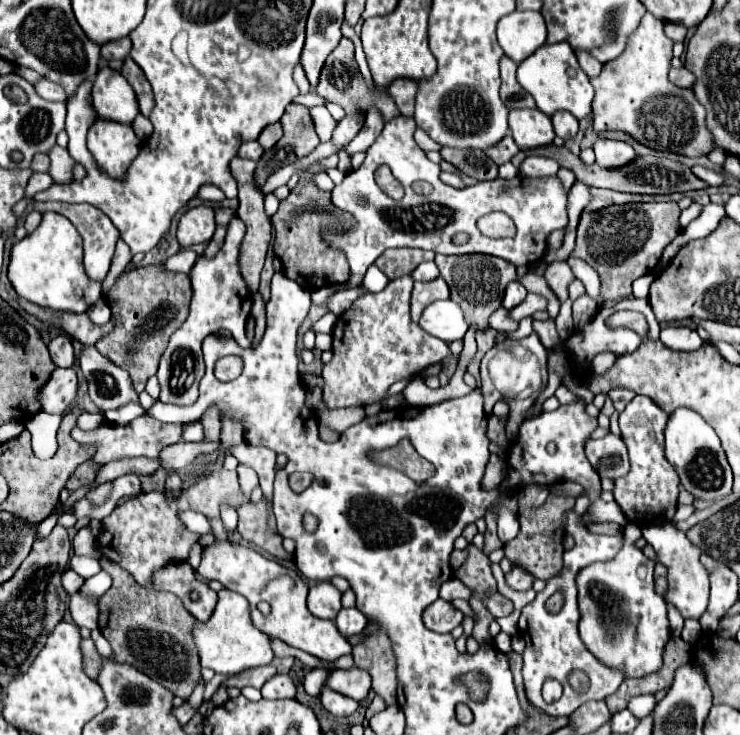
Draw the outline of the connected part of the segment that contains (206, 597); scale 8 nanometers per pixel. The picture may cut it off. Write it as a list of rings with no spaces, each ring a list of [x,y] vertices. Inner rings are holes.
[[[168,565],[160,571],[160,591],[176,593],[184,607],[198,619],[208,621],[216,609],[218,593],[212,591],[204,581],[196,579],[196,571],[184,565]]]

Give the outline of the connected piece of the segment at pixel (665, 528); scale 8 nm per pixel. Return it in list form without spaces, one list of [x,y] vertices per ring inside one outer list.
[[[672,523],[666,525],[650,525],[642,527],[644,539],[654,547],[658,555],[658,563],[668,567],[668,593],[666,601],[674,603],[684,619],[700,619],[708,609],[710,587],[708,587],[708,571],[700,563],[700,547],[694,545],[684,531],[676,529]]]

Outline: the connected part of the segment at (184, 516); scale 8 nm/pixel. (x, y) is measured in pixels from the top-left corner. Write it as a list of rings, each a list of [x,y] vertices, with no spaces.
[[[184,511],[184,513],[180,513],[180,519],[184,521],[184,525],[186,525],[188,529],[198,531],[200,535],[204,535],[204,533],[208,533],[208,531],[210,531],[210,523],[208,523],[208,519],[206,519],[202,513]]]

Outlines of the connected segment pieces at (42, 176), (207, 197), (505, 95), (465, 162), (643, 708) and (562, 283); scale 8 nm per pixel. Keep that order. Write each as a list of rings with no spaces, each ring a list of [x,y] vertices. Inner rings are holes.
[[[34,173],[34,175],[30,177],[28,187],[26,187],[26,195],[32,197],[34,193],[38,193],[38,191],[50,187],[50,185],[52,185],[52,177],[50,177],[48,173]]]
[[[202,185],[200,191],[198,191],[198,197],[204,199],[204,201],[222,201],[224,193],[216,185]]]
[[[508,57],[500,59],[500,75],[502,75],[502,87],[500,97],[508,109],[534,109],[536,103],[530,93],[526,93],[518,81],[516,81],[516,63],[512,63]]]
[[[442,147],[440,155],[442,155],[444,161],[448,161],[456,169],[460,169],[462,175],[474,177],[478,181],[488,181],[488,179],[496,179],[498,177],[498,165],[490,157],[486,157],[486,153],[480,151],[480,149]]]
[[[638,695],[638,697],[634,697],[632,701],[630,701],[630,705],[628,705],[628,709],[638,717],[638,719],[642,719],[642,717],[646,717],[646,715],[650,715],[650,711],[656,707],[656,695]]]
[[[550,263],[544,273],[544,279],[560,303],[568,299],[568,285],[574,279],[568,263]]]

